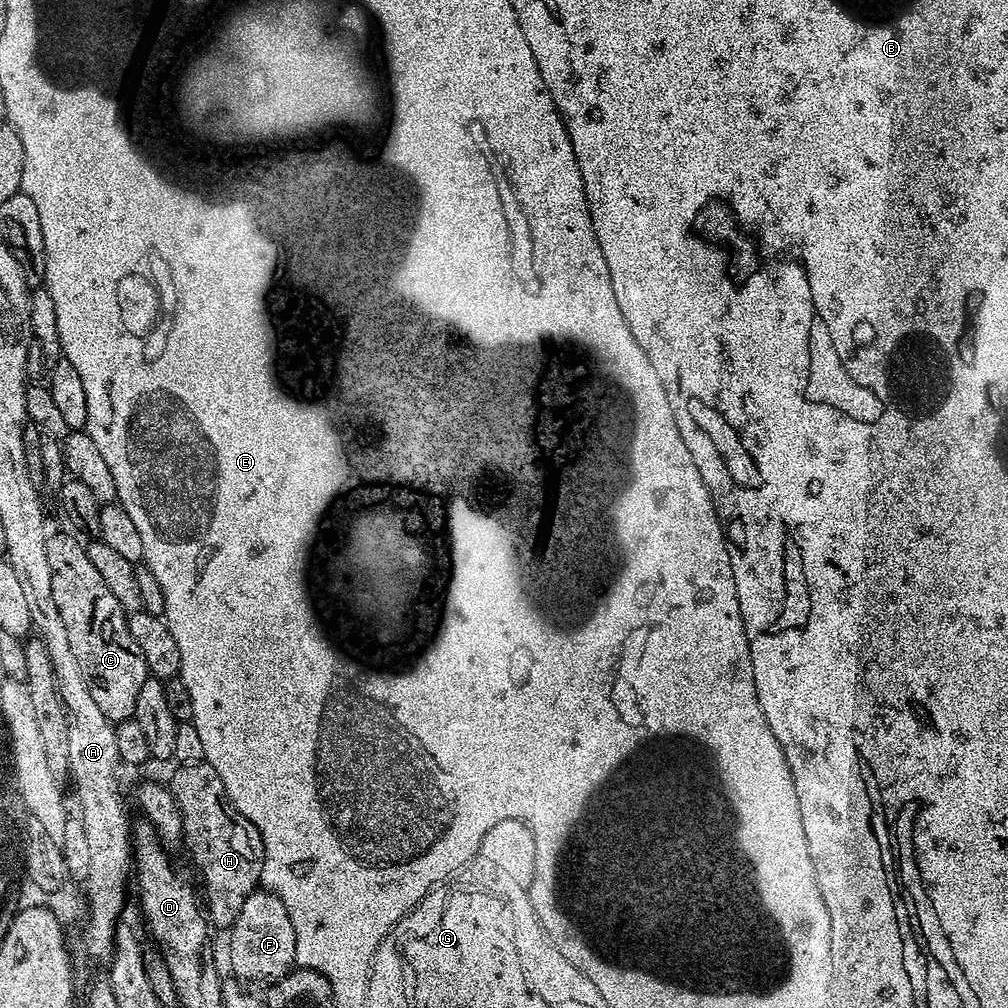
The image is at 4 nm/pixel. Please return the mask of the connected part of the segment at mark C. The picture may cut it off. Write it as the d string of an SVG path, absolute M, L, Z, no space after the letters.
M68 532L51 533L46 542L46 558L50 561L50 586L54 590L54 606L66 625L66 639L74 649L74 658L86 678L98 710L106 714L113 725L131 720L136 715L138 690L150 678L146 658L138 650L138 642L130 638L128 616L114 598L114 593L102 582L102 574L90 562L87 547L80 544L79 535Z

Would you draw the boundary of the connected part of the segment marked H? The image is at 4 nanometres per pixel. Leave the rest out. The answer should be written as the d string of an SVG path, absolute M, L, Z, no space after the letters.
M207 762L179 765L180 769L167 781L174 802L180 811L184 831L182 844L188 847L188 856L204 879L206 916L213 925L223 930L231 929L242 902L257 891L260 884L262 849L258 830L228 800L226 786L218 778L218 770Z

